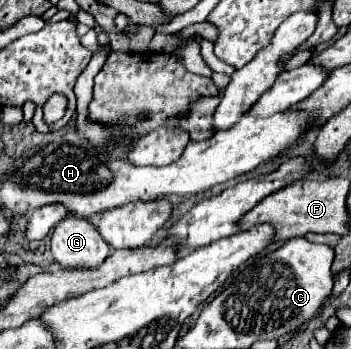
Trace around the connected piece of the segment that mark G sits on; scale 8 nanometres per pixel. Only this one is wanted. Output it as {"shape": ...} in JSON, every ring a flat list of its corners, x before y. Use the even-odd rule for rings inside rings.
{"shape":[[78,215,66,217,54,227,50,249,62,267,96,267,110,253,96,227]]}

